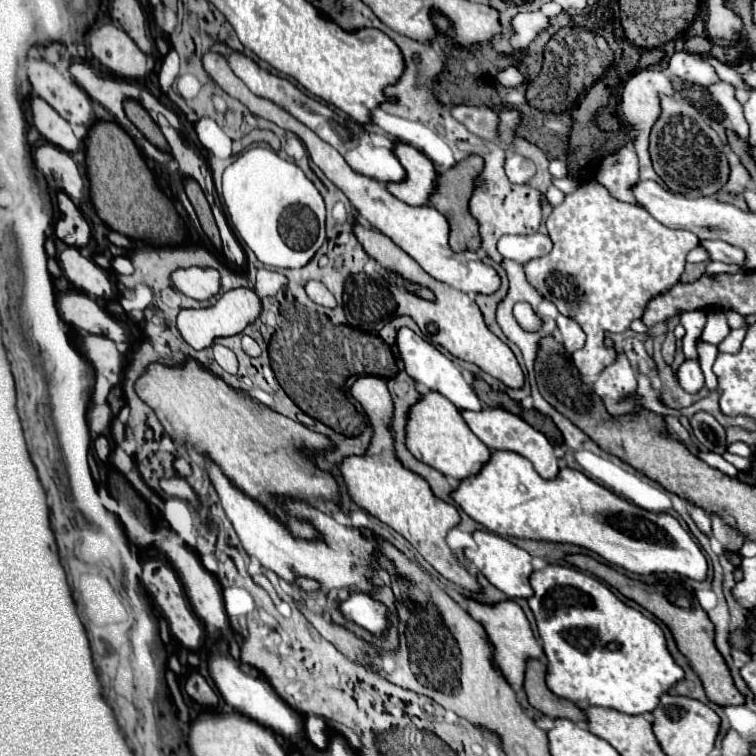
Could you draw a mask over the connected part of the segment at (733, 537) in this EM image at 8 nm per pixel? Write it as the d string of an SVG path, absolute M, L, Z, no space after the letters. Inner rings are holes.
M710 515L710 517L712 517L712 535L722 543L724 549L738 551L744 545L744 537L736 529L728 527L718 515Z

